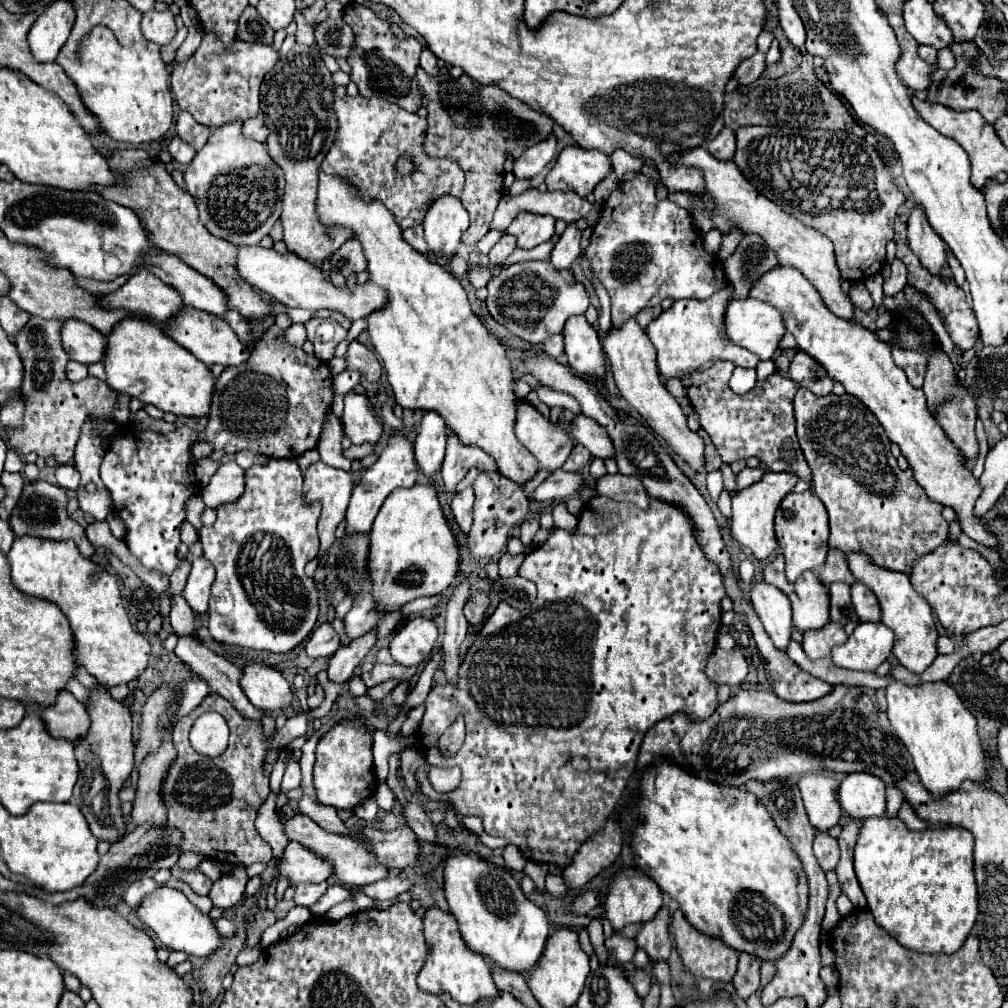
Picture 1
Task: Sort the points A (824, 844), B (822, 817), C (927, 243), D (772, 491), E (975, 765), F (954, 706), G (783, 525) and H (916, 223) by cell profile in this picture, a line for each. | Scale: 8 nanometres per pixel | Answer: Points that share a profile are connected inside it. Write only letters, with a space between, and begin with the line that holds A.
A
B
C H
D
E F
G

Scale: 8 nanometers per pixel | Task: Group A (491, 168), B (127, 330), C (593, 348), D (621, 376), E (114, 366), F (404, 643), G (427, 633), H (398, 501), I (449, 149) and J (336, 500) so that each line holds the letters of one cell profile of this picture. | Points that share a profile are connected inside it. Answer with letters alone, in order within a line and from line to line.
A I
B E
C
D
F G
H
J

